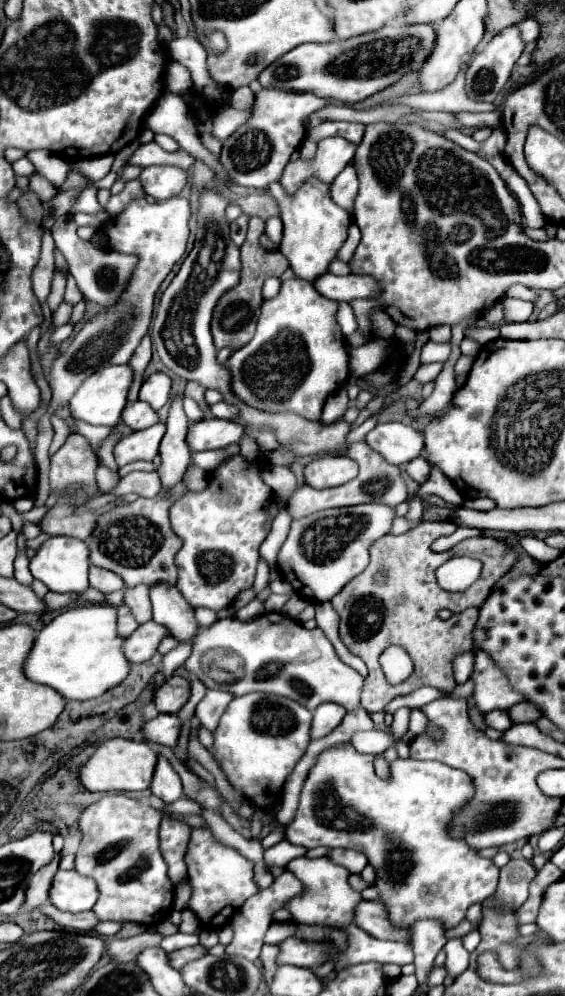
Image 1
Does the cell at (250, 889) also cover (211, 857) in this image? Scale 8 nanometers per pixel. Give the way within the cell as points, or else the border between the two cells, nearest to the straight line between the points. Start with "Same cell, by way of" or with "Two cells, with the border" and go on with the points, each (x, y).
Same cell, by way of (227, 875)

